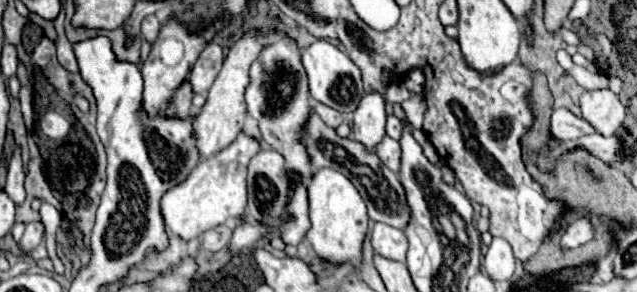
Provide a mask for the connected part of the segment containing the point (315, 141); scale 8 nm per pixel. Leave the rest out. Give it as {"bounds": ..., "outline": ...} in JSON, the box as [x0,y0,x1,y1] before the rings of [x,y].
{"bounds":[301,112,409,228],"outline":[[[315,112],[309,114],[305,126],[303,126],[303,138],[301,144],[307,148],[307,154],[311,158],[313,168],[335,168],[343,172],[359,190],[367,204],[369,218],[375,222],[383,222],[395,228],[403,228],[409,220],[407,212],[407,200],[403,196],[403,186],[399,184],[399,178],[395,172],[391,172],[375,152],[369,152],[361,142],[351,140],[351,138],[341,138],[337,136],[335,128],[327,126]]]}

